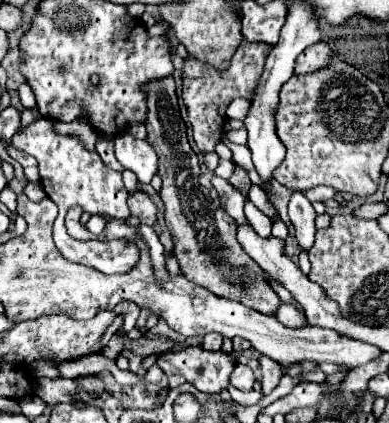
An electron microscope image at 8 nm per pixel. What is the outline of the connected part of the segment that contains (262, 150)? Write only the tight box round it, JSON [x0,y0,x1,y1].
[245,2,321,182]

